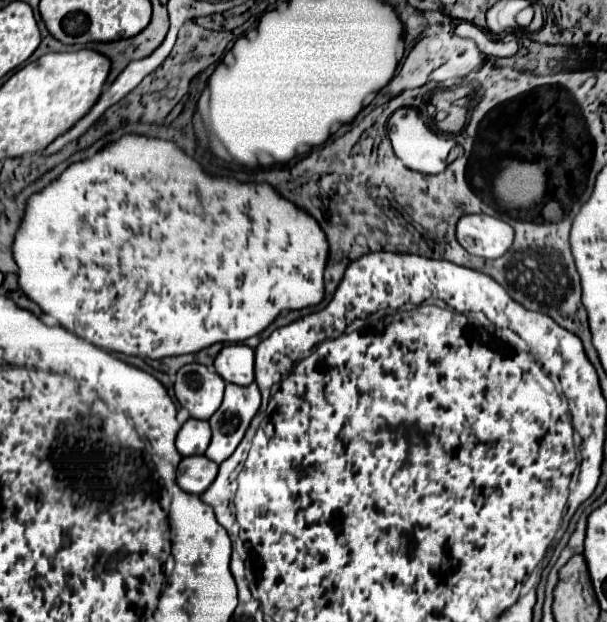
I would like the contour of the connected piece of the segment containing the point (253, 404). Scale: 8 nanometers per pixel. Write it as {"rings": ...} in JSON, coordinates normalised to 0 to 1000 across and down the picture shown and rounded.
{"rings":[[[377,616],[364,654],[344,674],[351,703],[338,732],[354,744],[371,741],[390,722],[427,654],[430,654],[430,632],[423,616],[404,622]]]}

